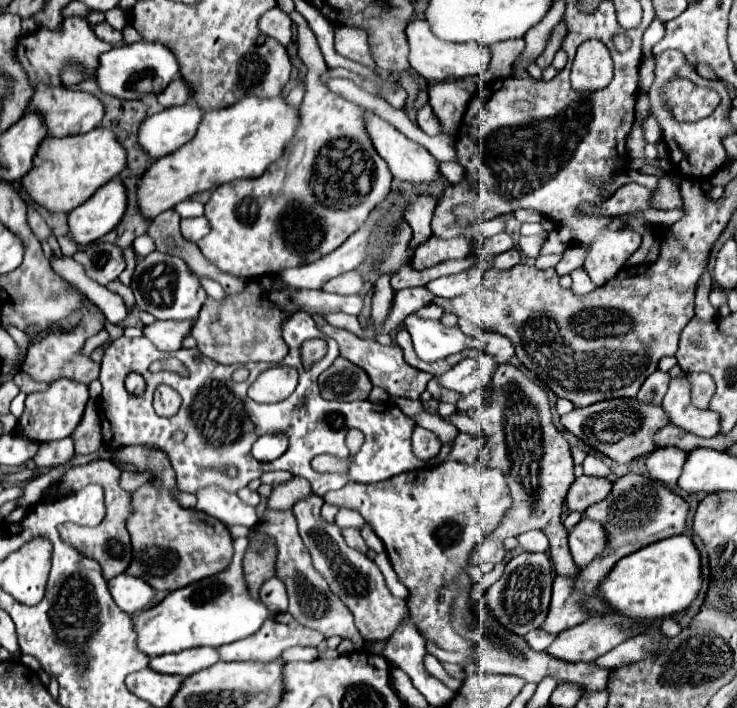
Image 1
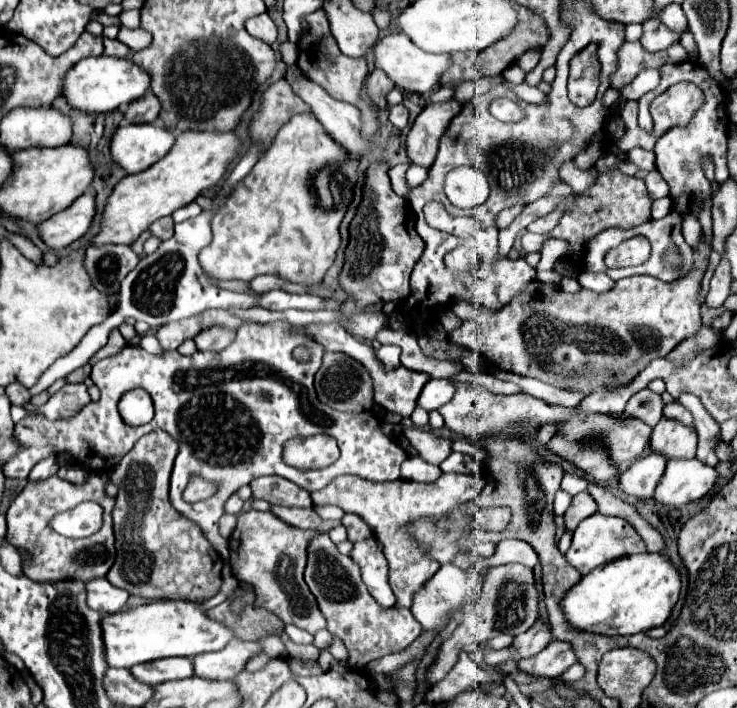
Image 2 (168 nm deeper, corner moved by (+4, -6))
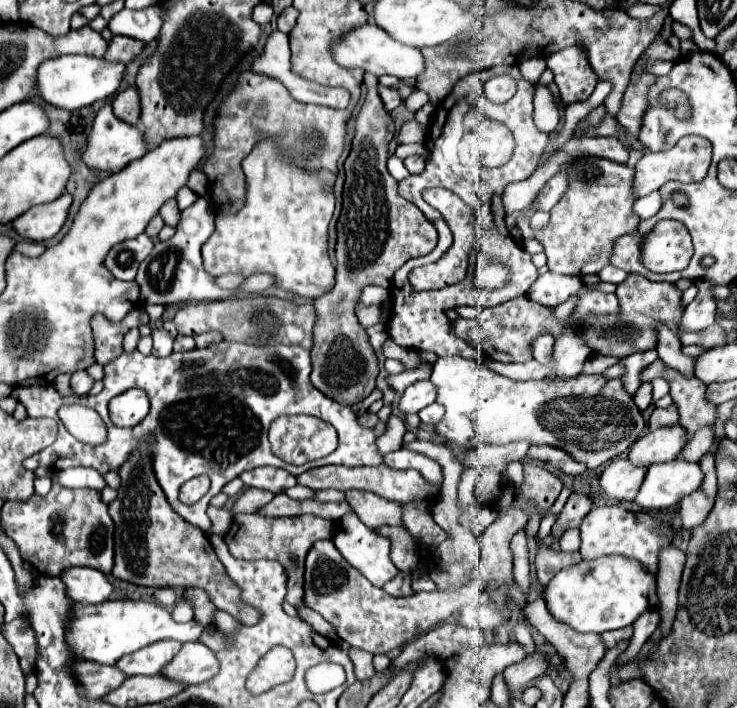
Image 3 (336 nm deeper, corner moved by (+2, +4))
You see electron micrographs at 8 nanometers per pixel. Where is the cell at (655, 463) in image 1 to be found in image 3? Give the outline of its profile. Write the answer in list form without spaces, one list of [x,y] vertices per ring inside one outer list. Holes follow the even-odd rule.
[[[616,458],[598,476],[600,492],[612,500],[634,500],[644,476],[646,466],[632,466],[626,458]]]

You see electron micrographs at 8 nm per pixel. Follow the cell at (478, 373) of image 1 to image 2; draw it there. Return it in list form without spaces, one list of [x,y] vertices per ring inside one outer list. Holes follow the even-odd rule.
[[[448,378],[428,380],[426,386],[422,388],[420,398],[418,398],[418,406],[422,406],[422,408],[428,410],[428,412],[438,410],[442,404],[446,404],[446,402],[452,400],[454,390],[456,390],[456,384],[458,384],[458,382],[448,380]]]

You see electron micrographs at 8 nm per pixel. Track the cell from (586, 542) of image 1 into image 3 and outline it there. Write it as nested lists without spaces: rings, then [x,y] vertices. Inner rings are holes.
[[[604,504],[604,506],[594,506],[592,512],[584,518],[580,526],[580,536],[582,536],[580,554],[584,560],[618,554],[630,560],[638,560],[640,564],[644,564],[644,568],[648,568],[648,572],[656,574],[660,548],[666,548],[668,544],[672,544],[672,540],[676,538],[676,528],[670,522],[662,522],[658,518],[654,520],[654,516],[646,512],[628,512],[618,504]],[[660,526],[668,526],[670,534],[660,534],[658,530]]]

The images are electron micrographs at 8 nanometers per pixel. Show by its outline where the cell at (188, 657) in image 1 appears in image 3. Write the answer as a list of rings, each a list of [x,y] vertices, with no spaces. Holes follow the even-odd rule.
[[[158,640],[156,644],[150,644],[150,648],[140,648],[140,652],[122,656],[116,662],[116,668],[120,668],[126,676],[154,676],[178,654],[180,646],[182,644],[176,640]]]

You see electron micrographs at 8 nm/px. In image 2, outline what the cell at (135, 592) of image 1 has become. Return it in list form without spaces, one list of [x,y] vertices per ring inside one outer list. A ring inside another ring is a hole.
[[[94,578],[86,584],[88,590],[88,606],[102,612],[102,614],[116,614],[122,612],[130,594],[112,586],[106,578]]]

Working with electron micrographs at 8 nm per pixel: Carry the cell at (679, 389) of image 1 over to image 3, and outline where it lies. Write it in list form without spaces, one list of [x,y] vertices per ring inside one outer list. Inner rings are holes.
[[[680,424],[670,428],[658,428],[654,432],[644,434],[632,444],[628,460],[632,460],[632,464],[636,466],[652,466],[658,462],[668,462],[676,458],[676,454],[684,448],[686,442],[688,432]]]

